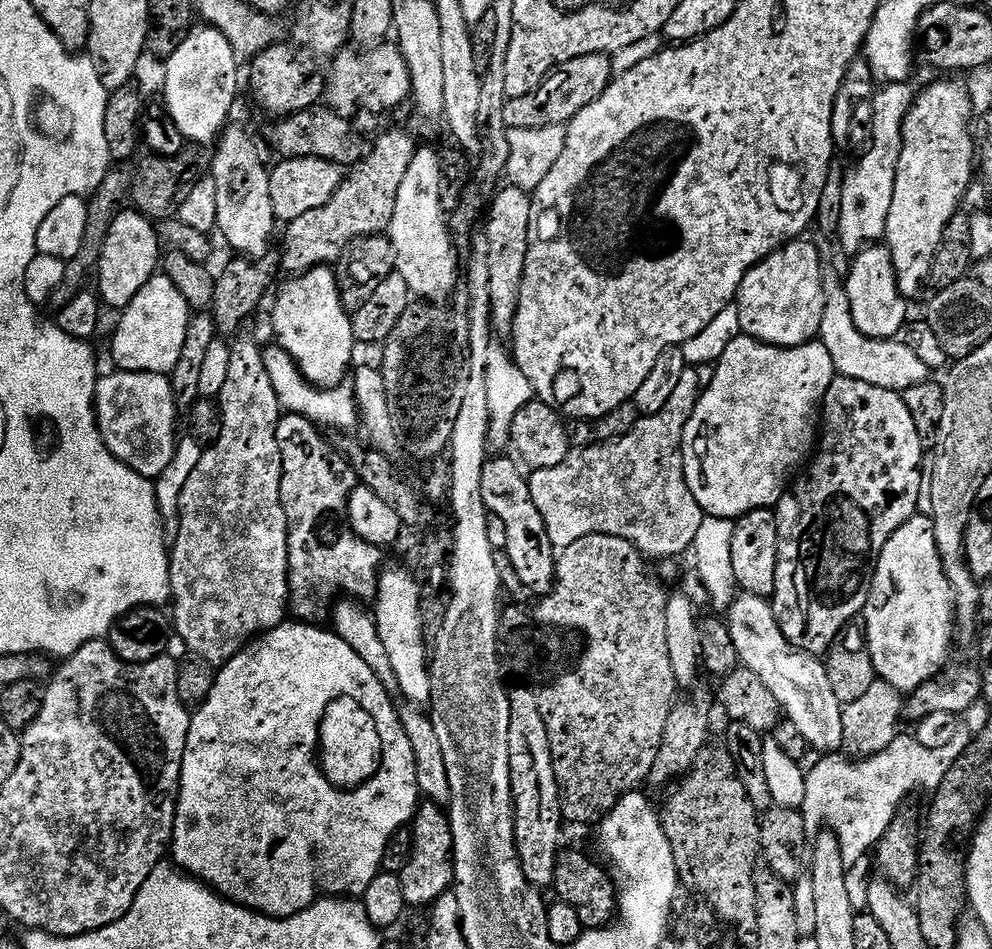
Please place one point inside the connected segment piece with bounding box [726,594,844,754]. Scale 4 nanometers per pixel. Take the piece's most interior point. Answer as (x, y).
(799, 682)

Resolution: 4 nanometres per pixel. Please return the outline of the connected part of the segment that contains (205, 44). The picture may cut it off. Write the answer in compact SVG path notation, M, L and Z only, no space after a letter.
M205 24L193 27L178 50L165 61L162 102L185 141L204 146L200 144L213 143L223 132L238 94L238 63L229 39Z

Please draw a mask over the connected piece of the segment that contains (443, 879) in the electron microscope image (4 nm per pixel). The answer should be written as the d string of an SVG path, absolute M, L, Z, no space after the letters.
M431 802L421 803L417 807L410 827L412 829L412 857L409 858L408 865L398 874L402 882L402 898L409 909L427 909L443 892L453 887L456 878L456 855L452 853L454 850L452 827L448 821L447 811L441 805Z

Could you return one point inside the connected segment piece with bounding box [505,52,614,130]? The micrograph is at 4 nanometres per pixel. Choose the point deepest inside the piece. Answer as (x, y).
(574, 85)

